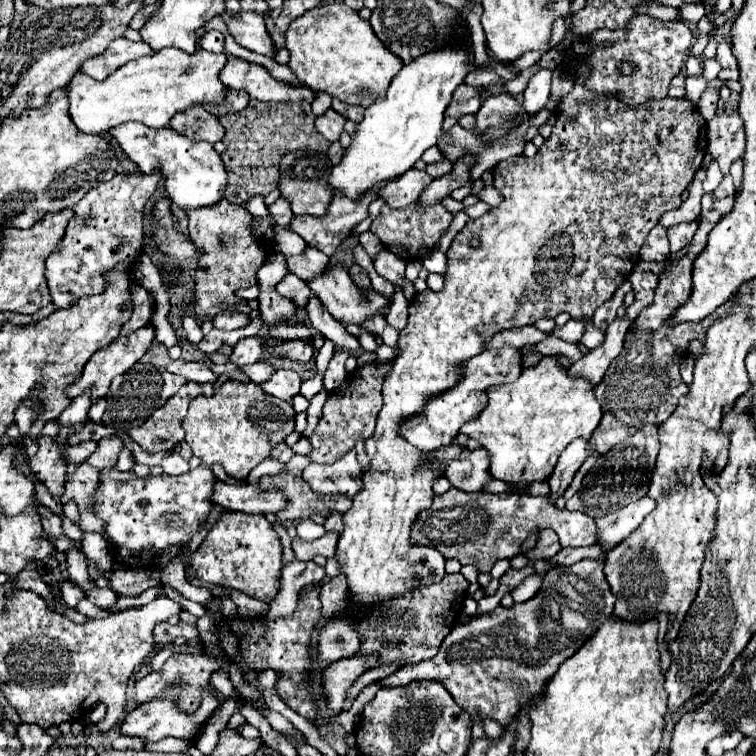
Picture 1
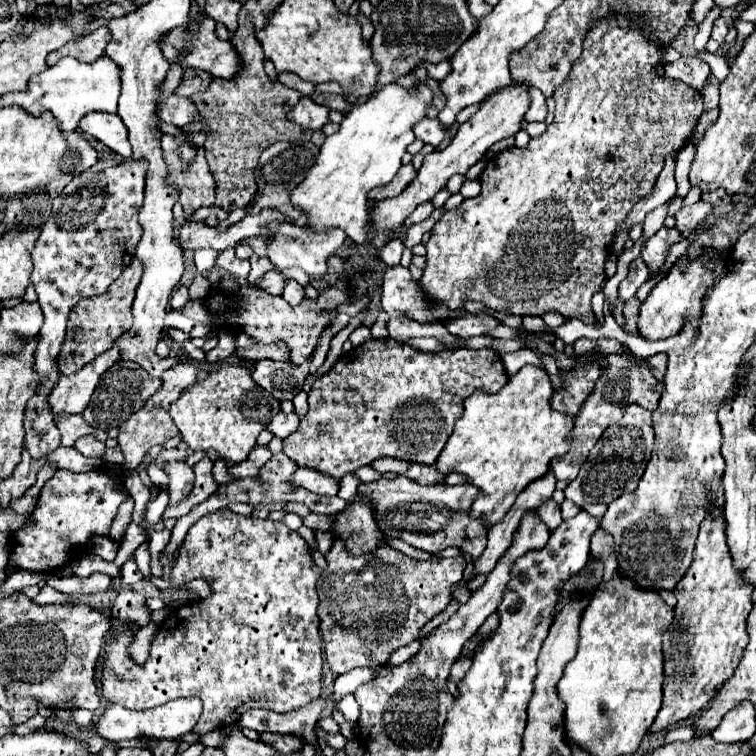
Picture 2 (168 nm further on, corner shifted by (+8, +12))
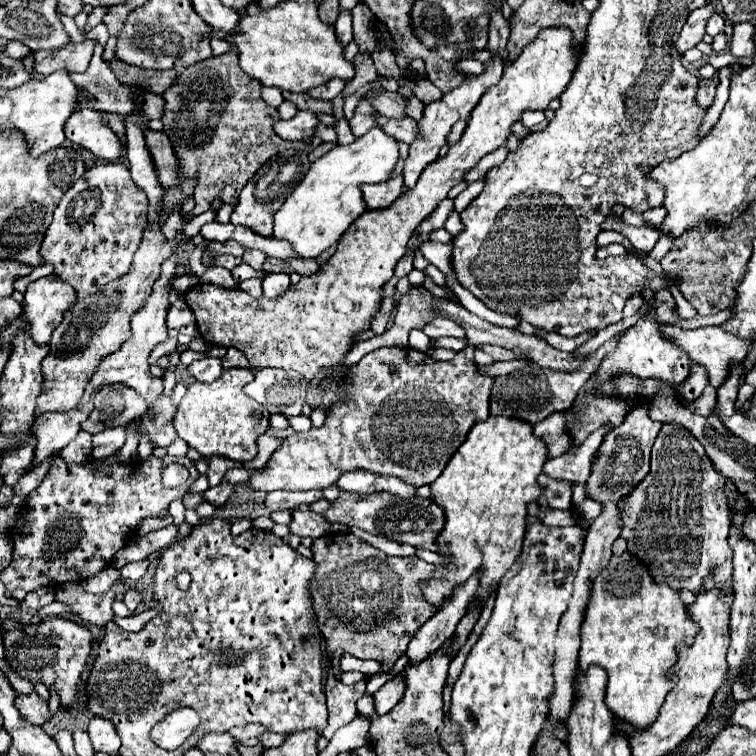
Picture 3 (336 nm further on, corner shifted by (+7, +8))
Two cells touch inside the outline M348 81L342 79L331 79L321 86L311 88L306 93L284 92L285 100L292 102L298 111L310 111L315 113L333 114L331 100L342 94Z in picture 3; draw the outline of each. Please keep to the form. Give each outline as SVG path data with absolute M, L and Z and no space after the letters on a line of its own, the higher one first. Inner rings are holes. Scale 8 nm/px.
M331 79L325 84L321 86L317 86L316 88L311 88L306 92L306 94L310 94L311 97L315 99L323 99L331 101L339 94L342 94L343 89L347 85L348 81L342 79Z
M284 92L285 100L292 102L298 111L310 111L315 113L333 114L331 101L323 99L315 99L306 93L288 93Z

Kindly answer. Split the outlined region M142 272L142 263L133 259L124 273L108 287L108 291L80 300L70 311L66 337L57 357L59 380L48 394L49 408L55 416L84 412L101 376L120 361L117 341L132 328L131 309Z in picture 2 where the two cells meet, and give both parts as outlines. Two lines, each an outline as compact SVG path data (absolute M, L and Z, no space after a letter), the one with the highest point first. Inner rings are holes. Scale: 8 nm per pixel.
M133 259L123 274L108 287L108 291L90 298L84 298L70 311L67 321L67 331L62 349L57 357L59 373L73 375L80 371L85 364L96 359L96 356L107 352L117 343L124 332L132 328L133 315L131 312L136 289L140 283L143 267L138 259Z
M115 343L80 371L73 372L73 375L59 373L59 380L48 394L52 413L58 416L62 413L74 415L84 412L101 376L119 361L120 351Z

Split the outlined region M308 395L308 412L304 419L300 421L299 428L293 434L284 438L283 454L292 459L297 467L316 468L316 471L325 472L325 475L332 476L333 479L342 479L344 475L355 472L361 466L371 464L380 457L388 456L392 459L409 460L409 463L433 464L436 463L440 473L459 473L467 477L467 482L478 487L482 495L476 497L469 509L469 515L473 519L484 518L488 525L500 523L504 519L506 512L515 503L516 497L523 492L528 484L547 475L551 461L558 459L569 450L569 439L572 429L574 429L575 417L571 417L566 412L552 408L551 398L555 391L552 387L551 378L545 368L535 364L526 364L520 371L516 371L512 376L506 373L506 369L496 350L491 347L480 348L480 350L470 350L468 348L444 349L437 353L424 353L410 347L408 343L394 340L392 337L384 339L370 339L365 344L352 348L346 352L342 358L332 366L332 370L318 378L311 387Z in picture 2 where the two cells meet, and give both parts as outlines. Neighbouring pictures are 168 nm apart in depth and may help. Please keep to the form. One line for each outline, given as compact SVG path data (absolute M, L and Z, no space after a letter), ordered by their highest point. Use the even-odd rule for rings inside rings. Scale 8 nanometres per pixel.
M392 337L370 339L346 352L330 372L314 382L307 394L308 412L300 421L299 428L284 438L283 454L297 467L316 468L316 471L325 472L333 479L342 479L344 475L384 456L430 465L439 459L456 420L464 413L464 400L479 390L498 392L508 379L501 357L491 347L424 353Z
M526 364L500 391L479 390L464 400L464 413L435 463L440 473L464 474L468 483L480 488L482 495L469 509L473 519L484 518L490 526L500 523L520 492L547 475L551 461L568 452L575 417L552 408L554 391L545 368Z

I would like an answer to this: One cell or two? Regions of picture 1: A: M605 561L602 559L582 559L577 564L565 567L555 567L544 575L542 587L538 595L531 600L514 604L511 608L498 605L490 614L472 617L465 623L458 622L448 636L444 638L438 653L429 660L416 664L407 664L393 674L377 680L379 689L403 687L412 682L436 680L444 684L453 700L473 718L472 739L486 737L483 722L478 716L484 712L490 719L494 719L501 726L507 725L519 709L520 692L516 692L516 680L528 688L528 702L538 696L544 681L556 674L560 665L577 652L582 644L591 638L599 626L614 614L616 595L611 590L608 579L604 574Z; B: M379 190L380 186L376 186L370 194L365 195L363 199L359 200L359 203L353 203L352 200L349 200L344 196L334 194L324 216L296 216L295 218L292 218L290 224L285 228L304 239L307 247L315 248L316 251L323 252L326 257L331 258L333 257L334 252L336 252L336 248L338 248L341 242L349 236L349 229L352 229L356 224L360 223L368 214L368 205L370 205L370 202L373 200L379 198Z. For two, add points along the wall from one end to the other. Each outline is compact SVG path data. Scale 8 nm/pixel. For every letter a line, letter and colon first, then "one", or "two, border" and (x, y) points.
A: one
B: one

